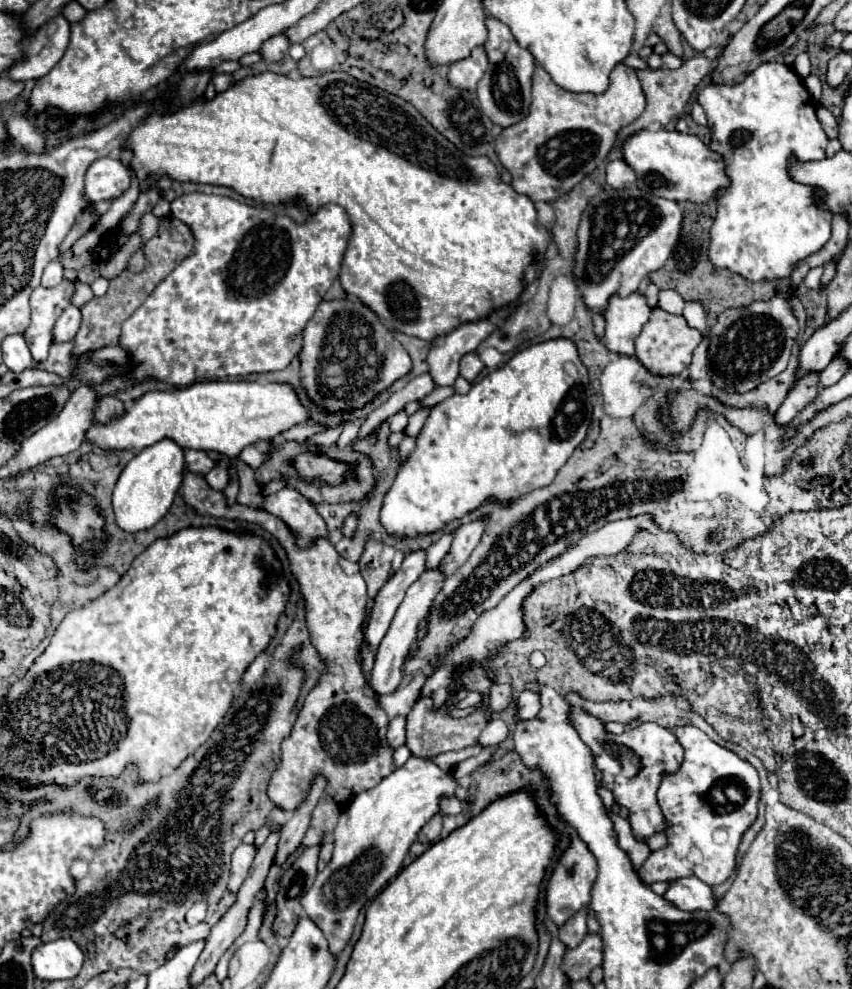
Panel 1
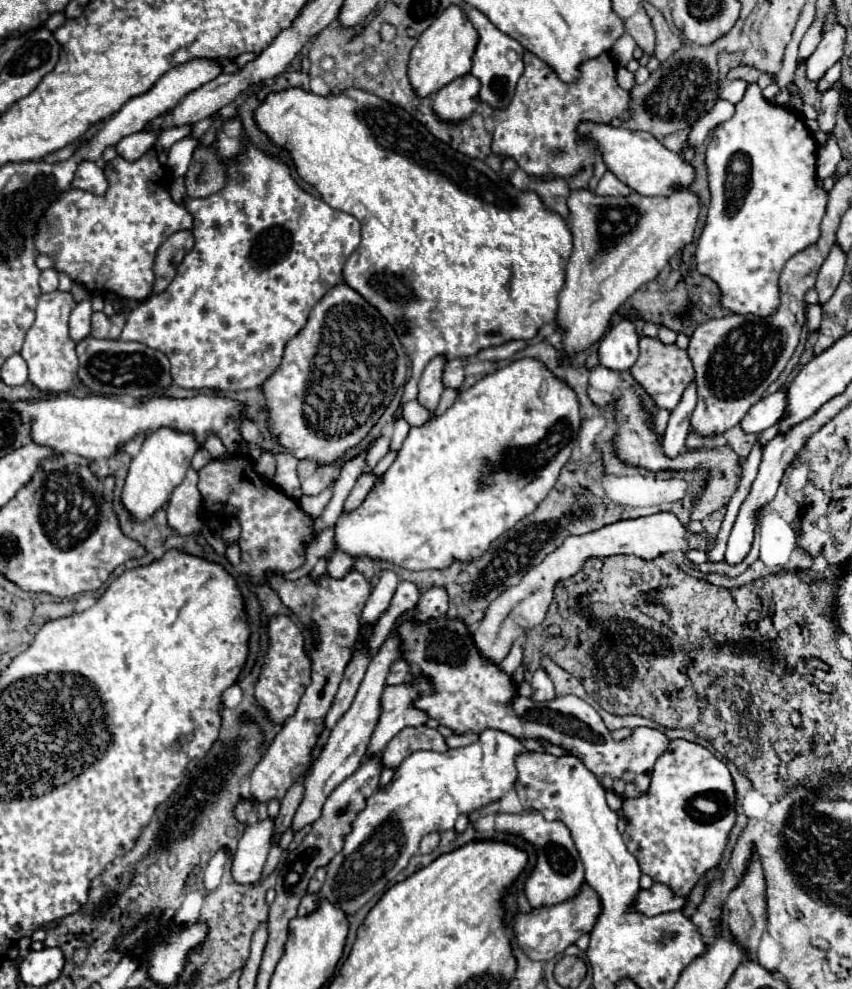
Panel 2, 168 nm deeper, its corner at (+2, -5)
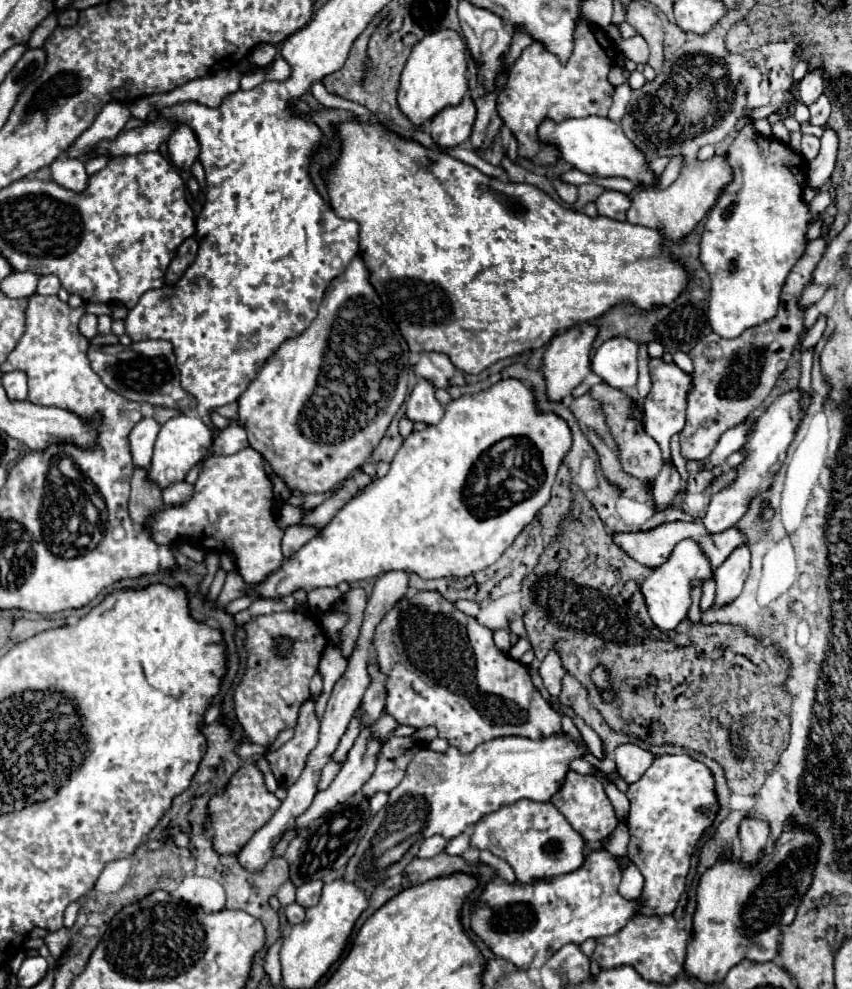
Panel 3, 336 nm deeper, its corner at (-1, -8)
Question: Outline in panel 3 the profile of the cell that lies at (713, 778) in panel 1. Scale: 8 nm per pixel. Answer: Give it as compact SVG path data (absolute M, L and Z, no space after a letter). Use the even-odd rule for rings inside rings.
M662 755L656 757L654 763L648 767L648 771L640 777L640 781L628 785L626 797L630 801L630 811L628 811L628 833L630 833L630 843L628 843L628 859L642 871L644 875L644 889L642 889L642 905L638 915L670 915L676 905L680 895L684 893L684 881L690 869L690 857L696 849L698 839L704 835L706 827L712 825L718 805L716 805L716 795L714 795L714 777L708 771L708 767L700 761L694 761L688 755Z

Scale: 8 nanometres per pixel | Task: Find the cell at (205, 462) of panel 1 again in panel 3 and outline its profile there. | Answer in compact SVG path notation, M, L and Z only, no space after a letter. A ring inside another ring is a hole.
M172 483L168 485L166 489L162 489L162 497L164 497L164 503L166 505L178 505L178 503L184 503L186 499L190 499L192 495L192 485L190 483Z

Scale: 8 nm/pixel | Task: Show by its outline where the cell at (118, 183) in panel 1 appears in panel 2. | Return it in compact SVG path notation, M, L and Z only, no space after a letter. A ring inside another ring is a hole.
M83 162L83 164L79 164L79 168L75 172L73 188L103 196L109 188L109 180L107 180L105 170L101 166L97 166L95 162Z

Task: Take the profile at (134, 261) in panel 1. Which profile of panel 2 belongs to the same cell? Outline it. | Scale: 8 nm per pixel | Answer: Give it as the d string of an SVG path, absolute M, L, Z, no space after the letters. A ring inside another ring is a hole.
M153 150L135 162L123 158L113 160L113 168L105 168L109 190L105 196L71 190L65 192L39 222L35 248L49 254L57 262L57 270L69 274L91 294L115 292L131 302L145 300L153 288L153 258L157 248L175 232L189 230L191 214L175 204L167 184L171 176L157 162Z

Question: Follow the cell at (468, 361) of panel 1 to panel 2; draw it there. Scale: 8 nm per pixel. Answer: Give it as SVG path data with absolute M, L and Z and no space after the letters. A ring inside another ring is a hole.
M455 358L455 360L449 360L447 366L445 366L445 372L443 372L443 384L447 388L461 388L465 380L465 366L463 366L463 360Z

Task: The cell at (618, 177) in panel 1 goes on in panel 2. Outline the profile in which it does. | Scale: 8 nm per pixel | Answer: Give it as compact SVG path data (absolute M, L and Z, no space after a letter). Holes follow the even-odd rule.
M605 172L595 188L595 194L599 194L599 196L627 196L629 192L631 192L631 188L627 184L623 184L613 172Z

